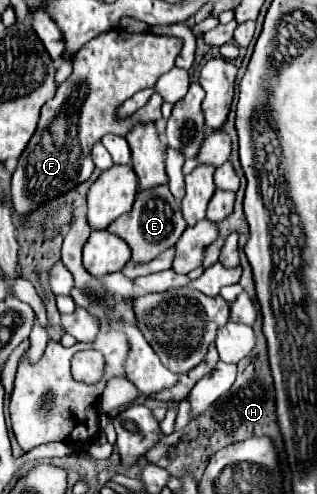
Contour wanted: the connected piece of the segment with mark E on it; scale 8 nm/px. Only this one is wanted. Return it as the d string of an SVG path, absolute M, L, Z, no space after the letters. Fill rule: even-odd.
M168 185L140 189L138 195L136 195L132 211L120 215L116 221L112 221L108 225L108 231L122 237L130 245L132 261L136 261L136 263L152 261L162 251L174 247L176 239L180 239L184 229L186 229L186 221L182 217L182 211L180 211L176 199L172 199L172 193L168 191Z

